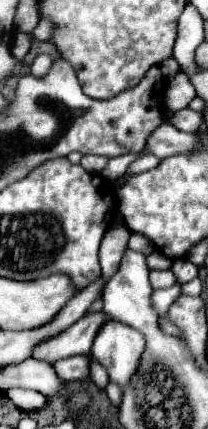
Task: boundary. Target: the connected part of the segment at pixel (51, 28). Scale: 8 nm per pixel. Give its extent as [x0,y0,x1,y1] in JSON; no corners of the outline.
[29,18,56,40]

